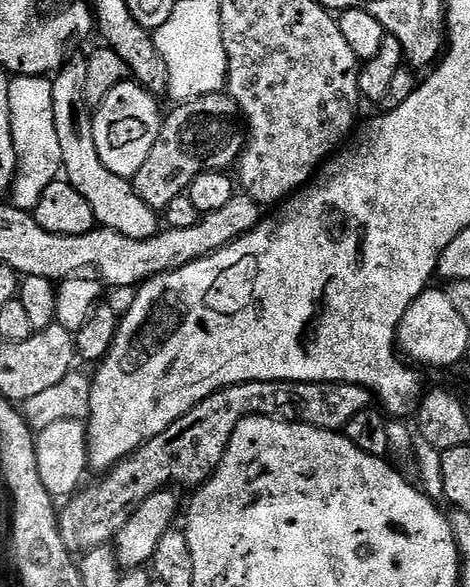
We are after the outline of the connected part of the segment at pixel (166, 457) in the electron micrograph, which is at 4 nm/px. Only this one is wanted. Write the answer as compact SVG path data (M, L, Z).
M243 382L236 387L226 387L224 391L218 391L201 401L193 410L185 413L185 417L169 425L165 433L143 443L134 453L115 464L100 478L103 479L100 483L93 484L88 491L80 490L72 494L69 499L71 504L59 511L61 541L72 553L86 553L94 547L110 544L121 525L125 525L125 521L133 517L137 505L141 505L145 497L172 485L195 489L206 483L219 467L221 457L225 457L225 449L233 437L233 429L237 429L239 422L248 419L251 414L339 431L346 428L348 418L340 417L334 405L335 397L355 393L355 411L369 411L373 407L371 392L365 387L357 387L355 383L291 385L286 388L287 399L281 400L279 407L266 407L267 391L283 391L284 387L281 382Z

